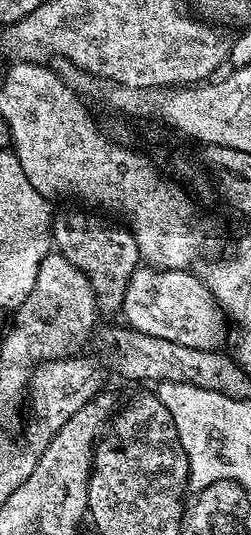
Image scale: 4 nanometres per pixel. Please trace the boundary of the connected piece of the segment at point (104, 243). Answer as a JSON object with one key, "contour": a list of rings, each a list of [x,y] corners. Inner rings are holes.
{"contour":[[[99,216],[87,219],[89,228],[71,228],[61,232],[53,228],[53,246],[65,256],[75,268],[81,268],[95,293],[95,302],[104,315],[122,311],[126,286],[135,269],[141,265],[137,240],[131,235],[126,225],[114,226],[110,221],[99,224]],[[107,313],[107,314],[106,314]]]}

